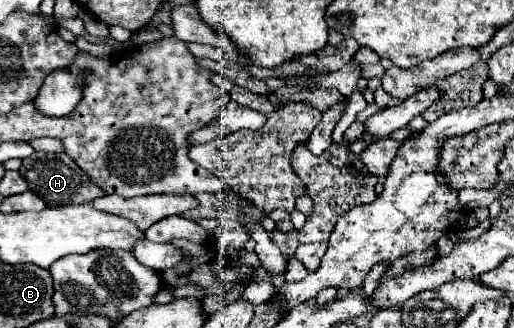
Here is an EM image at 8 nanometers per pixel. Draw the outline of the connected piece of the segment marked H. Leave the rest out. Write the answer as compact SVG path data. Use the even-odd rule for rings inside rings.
M35 152L27 156L19 168L31 192L35 192L47 206L65 206L65 204L85 204L99 196L105 196L87 174L67 156L67 154L49 154L49 152Z

